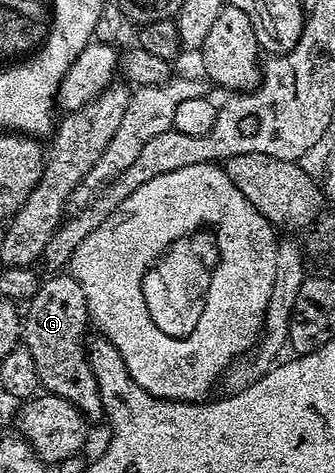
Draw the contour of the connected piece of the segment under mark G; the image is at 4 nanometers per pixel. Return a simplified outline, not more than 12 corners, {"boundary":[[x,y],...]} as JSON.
{"boundary":[[69,272],[39,284],[22,341],[41,388],[101,418],[86,358],[84,291]]}

